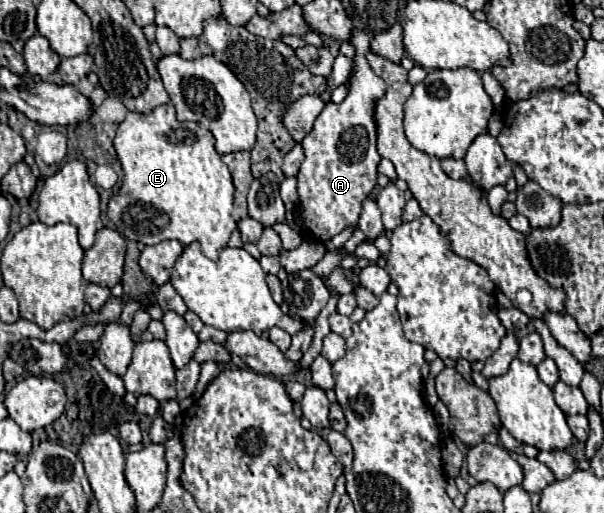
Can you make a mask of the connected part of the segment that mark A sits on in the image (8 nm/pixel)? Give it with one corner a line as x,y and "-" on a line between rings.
356,32
350,42
356,48
356,70
352,76
348,96
342,104
328,102
320,112
318,120
314,122
312,132
302,140
306,160
302,162
302,168
298,172
298,216
306,224
304,236
308,236
310,230
314,236
308,238
320,242
326,242
328,238
340,234
344,228
358,224
362,200
366,200
366,196
376,186
376,168
380,162
380,154
376,152
374,100
378,100
378,96
386,92
386,82
380,76
376,76
366,62
370,36
364,32

